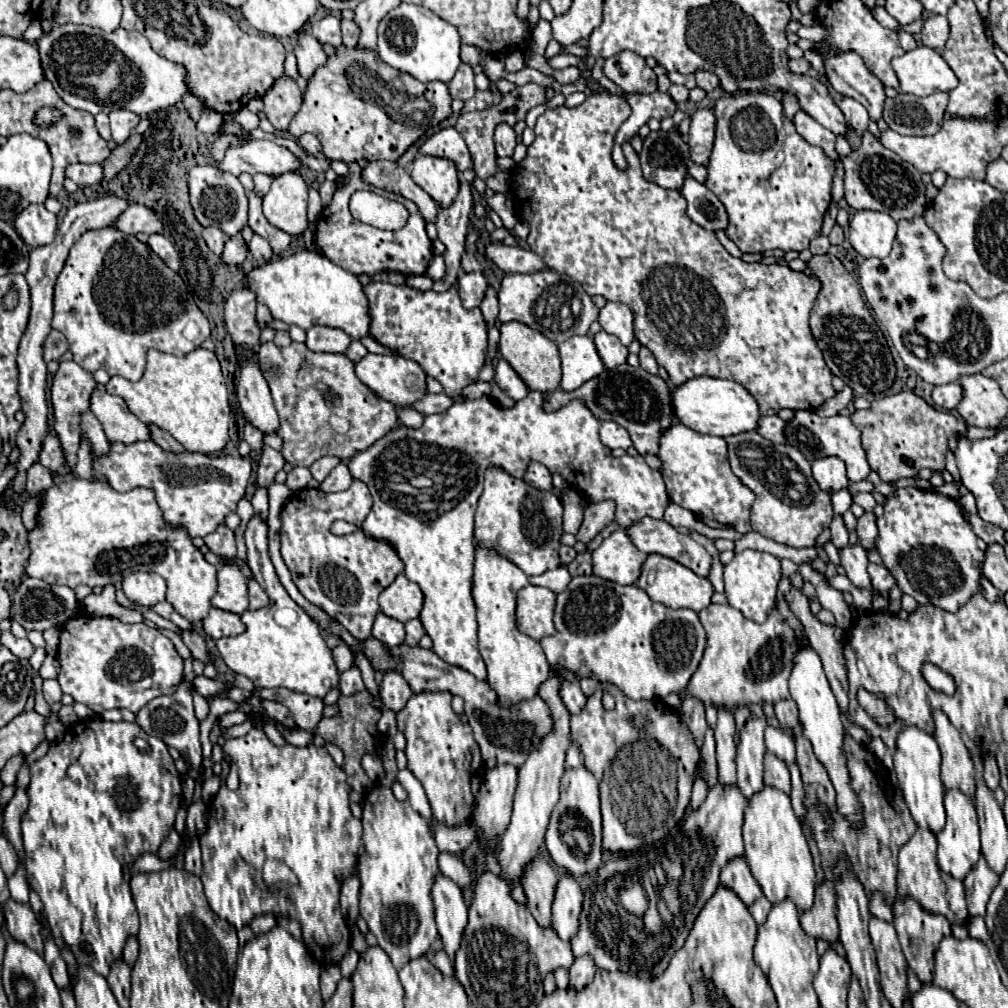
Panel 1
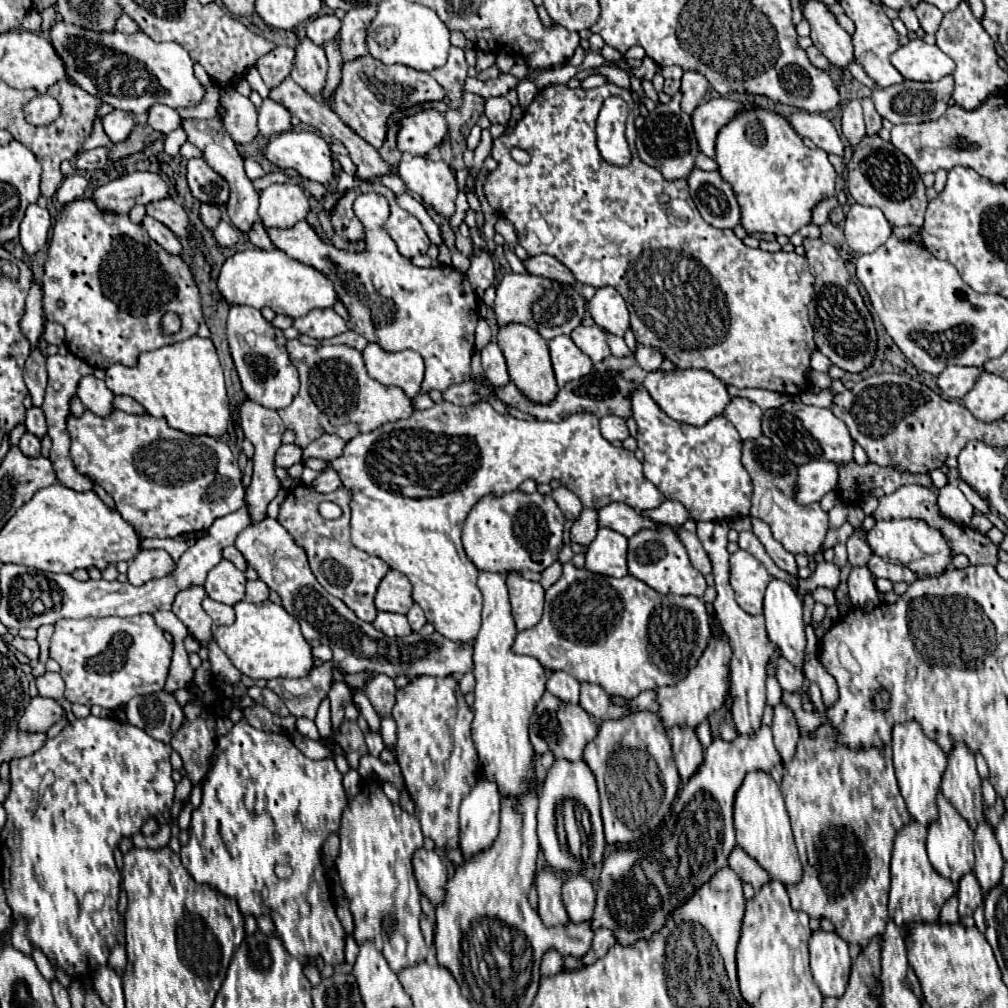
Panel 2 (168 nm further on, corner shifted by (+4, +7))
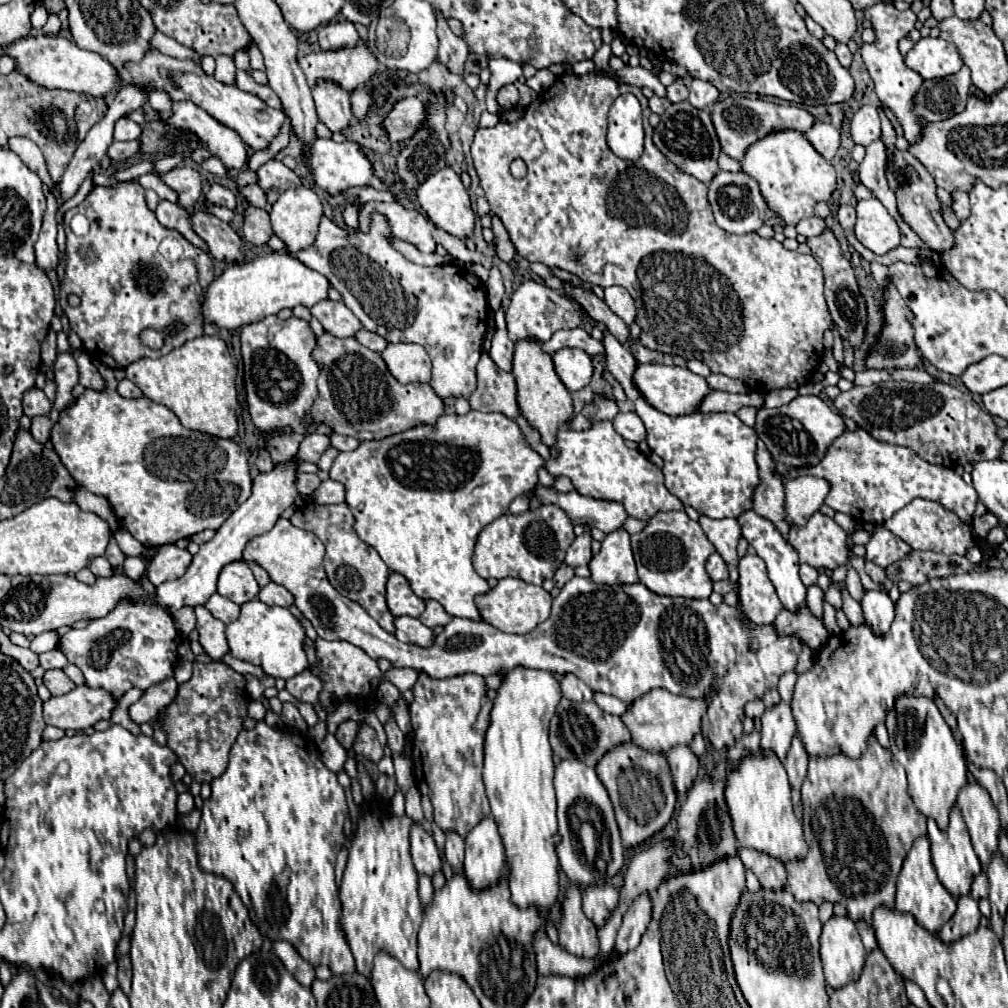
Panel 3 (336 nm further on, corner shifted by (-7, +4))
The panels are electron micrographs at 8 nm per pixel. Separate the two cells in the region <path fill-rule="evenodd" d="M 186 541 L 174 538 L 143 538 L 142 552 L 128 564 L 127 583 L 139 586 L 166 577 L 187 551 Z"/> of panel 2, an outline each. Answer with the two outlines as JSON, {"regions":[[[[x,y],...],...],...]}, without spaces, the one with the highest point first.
{"regions":[[[[143,538],[142,550],[164,549],[177,564],[180,557],[187,551],[189,546],[186,541],[177,541],[174,538]]],[[[164,549],[142,550],[128,564],[127,583],[139,586],[166,577],[175,569],[172,559]]]]}

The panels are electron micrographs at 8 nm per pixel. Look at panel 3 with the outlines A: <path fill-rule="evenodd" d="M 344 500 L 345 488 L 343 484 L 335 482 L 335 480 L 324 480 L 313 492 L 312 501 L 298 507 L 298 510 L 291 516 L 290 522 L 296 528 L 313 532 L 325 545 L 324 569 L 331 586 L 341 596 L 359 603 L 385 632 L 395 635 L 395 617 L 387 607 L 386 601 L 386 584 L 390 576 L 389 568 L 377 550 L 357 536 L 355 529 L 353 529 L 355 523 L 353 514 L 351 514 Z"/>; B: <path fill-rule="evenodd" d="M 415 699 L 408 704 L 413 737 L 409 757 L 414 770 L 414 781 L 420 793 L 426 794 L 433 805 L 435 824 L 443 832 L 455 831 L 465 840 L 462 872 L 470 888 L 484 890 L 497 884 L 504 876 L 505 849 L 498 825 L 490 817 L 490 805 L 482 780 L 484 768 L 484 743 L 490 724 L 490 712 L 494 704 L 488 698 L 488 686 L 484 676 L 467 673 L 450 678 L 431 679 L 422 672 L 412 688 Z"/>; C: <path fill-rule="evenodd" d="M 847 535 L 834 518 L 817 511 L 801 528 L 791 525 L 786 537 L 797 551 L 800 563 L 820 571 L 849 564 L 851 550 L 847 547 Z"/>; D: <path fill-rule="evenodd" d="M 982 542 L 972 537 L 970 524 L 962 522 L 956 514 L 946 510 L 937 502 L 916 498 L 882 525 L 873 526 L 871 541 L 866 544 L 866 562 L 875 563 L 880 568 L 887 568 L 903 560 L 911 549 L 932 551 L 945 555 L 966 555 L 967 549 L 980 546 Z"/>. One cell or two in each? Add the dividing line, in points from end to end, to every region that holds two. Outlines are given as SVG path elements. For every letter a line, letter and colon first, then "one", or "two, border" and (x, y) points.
A: two, border (312, 501), (319, 504), (333, 504), (344, 501)
B: two, border (489, 817), (485, 816), (481, 819), (467, 833), (464, 839)
C: one
D: two, border (881, 526), (887, 528), (912, 548)

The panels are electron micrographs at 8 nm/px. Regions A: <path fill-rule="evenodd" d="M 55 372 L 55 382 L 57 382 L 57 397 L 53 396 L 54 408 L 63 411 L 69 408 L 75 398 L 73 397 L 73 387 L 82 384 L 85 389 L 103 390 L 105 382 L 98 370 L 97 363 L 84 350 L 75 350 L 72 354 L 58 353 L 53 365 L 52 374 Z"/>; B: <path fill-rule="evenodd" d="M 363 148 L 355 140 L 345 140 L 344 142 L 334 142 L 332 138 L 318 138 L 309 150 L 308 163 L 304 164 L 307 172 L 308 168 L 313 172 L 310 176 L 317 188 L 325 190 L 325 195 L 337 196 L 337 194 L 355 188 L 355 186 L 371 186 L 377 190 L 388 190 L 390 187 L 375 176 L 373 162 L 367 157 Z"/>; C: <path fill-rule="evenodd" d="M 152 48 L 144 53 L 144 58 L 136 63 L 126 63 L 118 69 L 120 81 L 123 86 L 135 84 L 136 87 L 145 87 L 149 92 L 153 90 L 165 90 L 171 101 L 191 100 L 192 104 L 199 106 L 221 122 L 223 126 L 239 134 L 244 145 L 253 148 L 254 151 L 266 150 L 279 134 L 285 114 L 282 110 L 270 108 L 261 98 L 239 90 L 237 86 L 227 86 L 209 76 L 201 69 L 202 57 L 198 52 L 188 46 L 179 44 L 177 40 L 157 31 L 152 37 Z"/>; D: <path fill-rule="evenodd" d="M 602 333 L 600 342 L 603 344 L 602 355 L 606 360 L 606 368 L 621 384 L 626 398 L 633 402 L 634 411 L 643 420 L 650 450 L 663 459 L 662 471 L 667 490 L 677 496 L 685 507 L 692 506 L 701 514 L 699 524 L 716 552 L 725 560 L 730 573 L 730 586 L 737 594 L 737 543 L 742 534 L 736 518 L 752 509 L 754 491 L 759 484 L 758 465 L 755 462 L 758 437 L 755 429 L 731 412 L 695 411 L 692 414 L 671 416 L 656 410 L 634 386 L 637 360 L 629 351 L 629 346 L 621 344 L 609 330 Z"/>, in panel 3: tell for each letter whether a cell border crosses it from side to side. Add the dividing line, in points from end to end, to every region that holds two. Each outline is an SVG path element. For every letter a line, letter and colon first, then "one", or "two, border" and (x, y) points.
A: two, border (72, 354), (78, 370), (78, 382)
B: one
C: two, border (152, 48), (158, 49), (166, 55), (179, 59), (193, 59), (199, 63)
D: two, border (701, 515), (715, 518), (733, 517), (735, 519)

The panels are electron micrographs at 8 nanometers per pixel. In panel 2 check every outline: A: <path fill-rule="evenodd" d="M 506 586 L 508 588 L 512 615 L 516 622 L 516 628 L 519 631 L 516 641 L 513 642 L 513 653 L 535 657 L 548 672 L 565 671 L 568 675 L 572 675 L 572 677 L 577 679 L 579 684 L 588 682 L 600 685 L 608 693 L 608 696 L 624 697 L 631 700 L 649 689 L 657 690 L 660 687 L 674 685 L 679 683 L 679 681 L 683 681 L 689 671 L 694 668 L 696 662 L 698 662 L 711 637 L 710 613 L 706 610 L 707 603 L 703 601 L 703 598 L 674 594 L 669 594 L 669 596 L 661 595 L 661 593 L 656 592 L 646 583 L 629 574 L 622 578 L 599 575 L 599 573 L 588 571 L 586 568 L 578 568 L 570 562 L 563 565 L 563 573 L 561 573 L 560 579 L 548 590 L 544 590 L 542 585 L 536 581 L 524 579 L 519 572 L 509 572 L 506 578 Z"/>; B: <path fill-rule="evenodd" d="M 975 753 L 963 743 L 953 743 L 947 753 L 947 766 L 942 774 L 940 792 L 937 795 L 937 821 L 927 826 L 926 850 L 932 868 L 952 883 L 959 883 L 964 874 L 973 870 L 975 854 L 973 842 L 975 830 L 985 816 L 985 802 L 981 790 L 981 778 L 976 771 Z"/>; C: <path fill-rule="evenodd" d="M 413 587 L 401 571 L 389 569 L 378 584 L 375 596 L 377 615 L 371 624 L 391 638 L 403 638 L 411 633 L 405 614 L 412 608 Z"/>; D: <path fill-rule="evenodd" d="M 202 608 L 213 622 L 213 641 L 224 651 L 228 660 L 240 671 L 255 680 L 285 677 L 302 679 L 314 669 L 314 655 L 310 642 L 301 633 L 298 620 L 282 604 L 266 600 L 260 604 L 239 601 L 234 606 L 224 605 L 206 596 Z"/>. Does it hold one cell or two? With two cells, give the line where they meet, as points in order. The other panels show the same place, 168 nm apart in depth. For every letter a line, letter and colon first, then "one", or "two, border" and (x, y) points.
A: two, border (545, 590), (542, 616), (539, 621), (535, 625), (519, 631)
B: two, border (941, 791), (957, 811), (974, 830)
C: two, border (377, 612), (383, 610), (404, 614)
D: two, border (233, 606), (234, 619), (232, 622), (227, 625), (217, 626), (214, 629)

